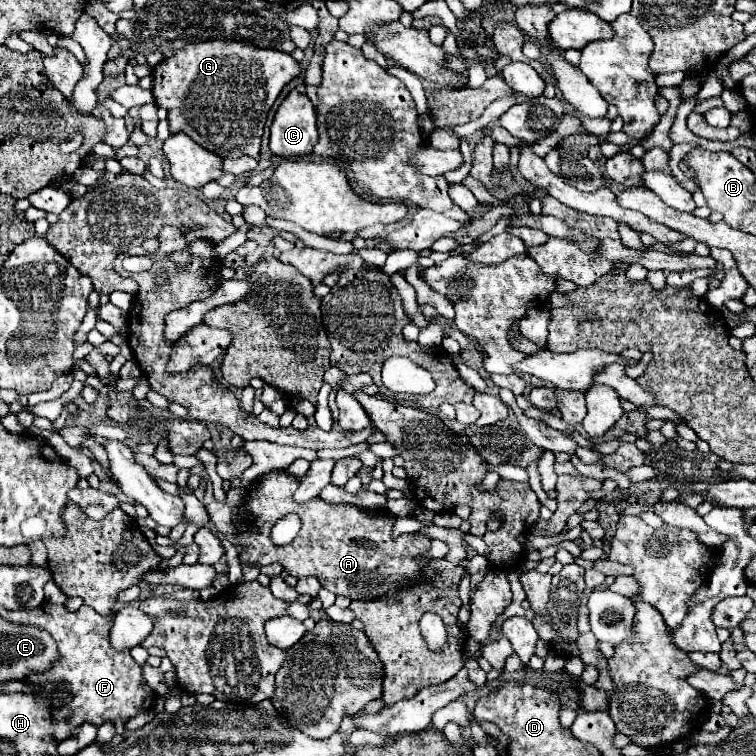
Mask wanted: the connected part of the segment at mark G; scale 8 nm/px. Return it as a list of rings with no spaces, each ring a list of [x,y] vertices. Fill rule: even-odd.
[[[206,40],[198,44],[188,44],[178,50],[176,56],[162,60],[152,70],[154,78],[154,98],[156,104],[168,110],[170,132],[184,132],[202,148],[218,154],[220,158],[240,158],[252,156],[258,158],[262,128],[266,124],[268,110],[278,98],[280,90],[300,74],[298,62],[284,52],[278,50],[262,50],[252,44],[236,42],[236,40]]]

